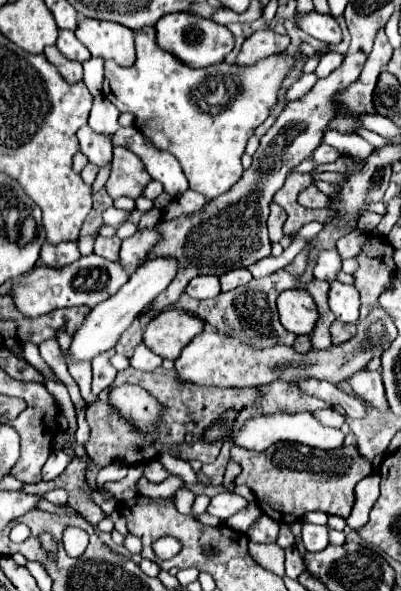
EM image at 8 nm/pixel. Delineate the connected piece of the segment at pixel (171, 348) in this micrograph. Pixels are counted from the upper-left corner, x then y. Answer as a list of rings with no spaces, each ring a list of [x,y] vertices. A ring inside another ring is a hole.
[[[168,309],[158,313],[142,333],[144,345],[160,357],[176,359],[180,351],[204,329],[204,321],[188,311]]]

